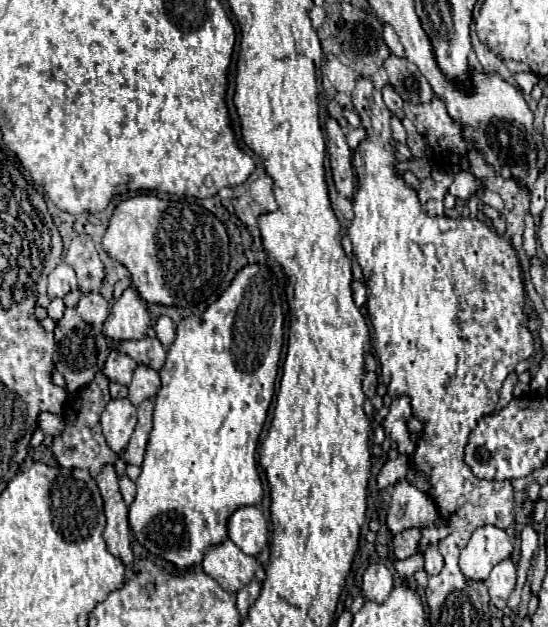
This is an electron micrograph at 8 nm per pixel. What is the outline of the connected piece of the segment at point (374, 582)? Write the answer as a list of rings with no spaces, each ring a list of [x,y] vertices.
[[[370,564],[366,568],[362,592],[368,600],[384,602],[384,598],[388,598],[390,590],[392,590],[392,586],[394,586],[392,572],[384,564]]]

